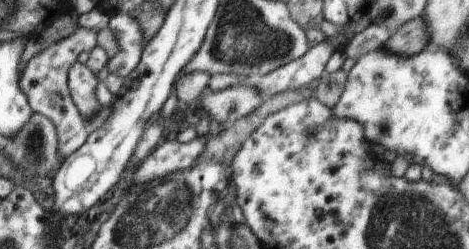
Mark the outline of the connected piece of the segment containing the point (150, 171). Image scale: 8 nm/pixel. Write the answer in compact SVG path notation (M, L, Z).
M216 123L210 126L206 135L195 137L188 143L180 143L177 140L161 141L157 149L137 167L132 185L163 179L176 171L185 171L194 166L202 151L206 149L206 143L222 131L224 127Z

